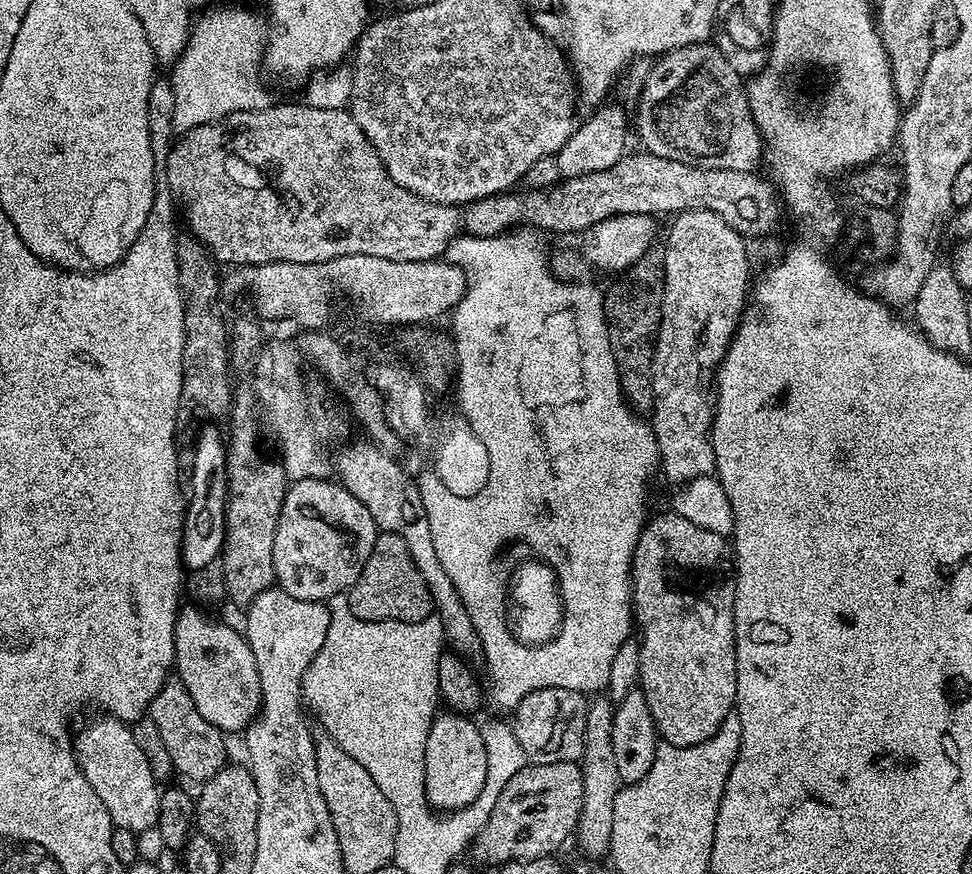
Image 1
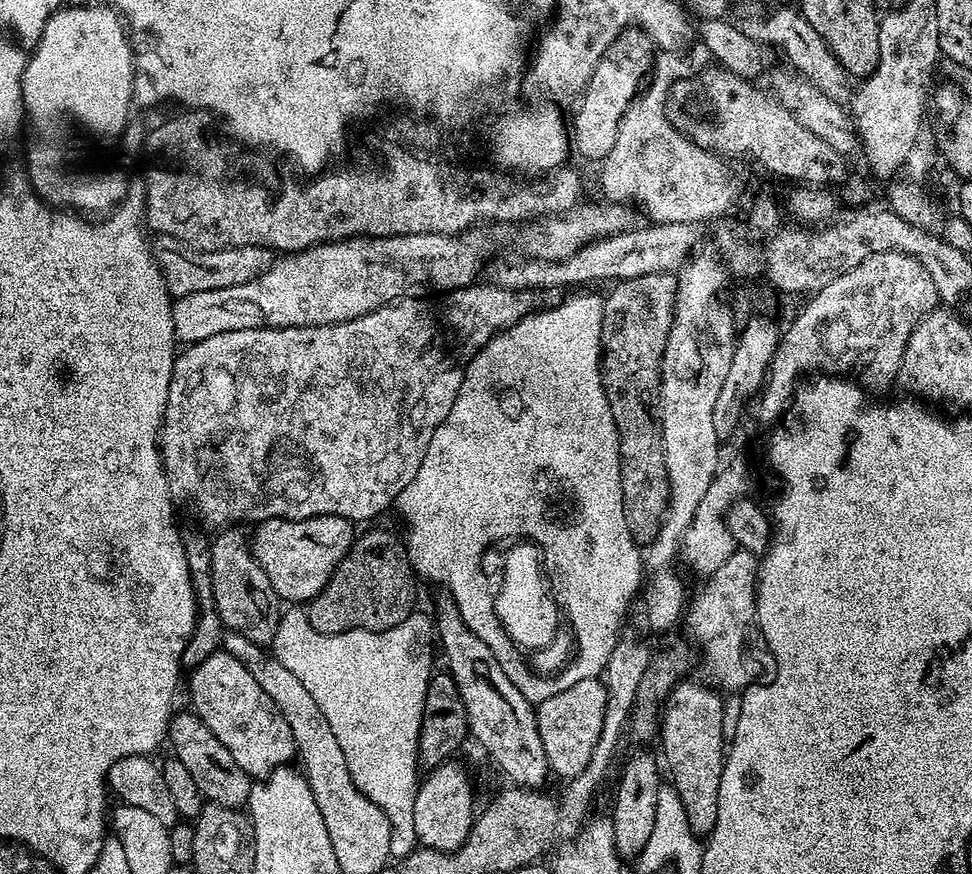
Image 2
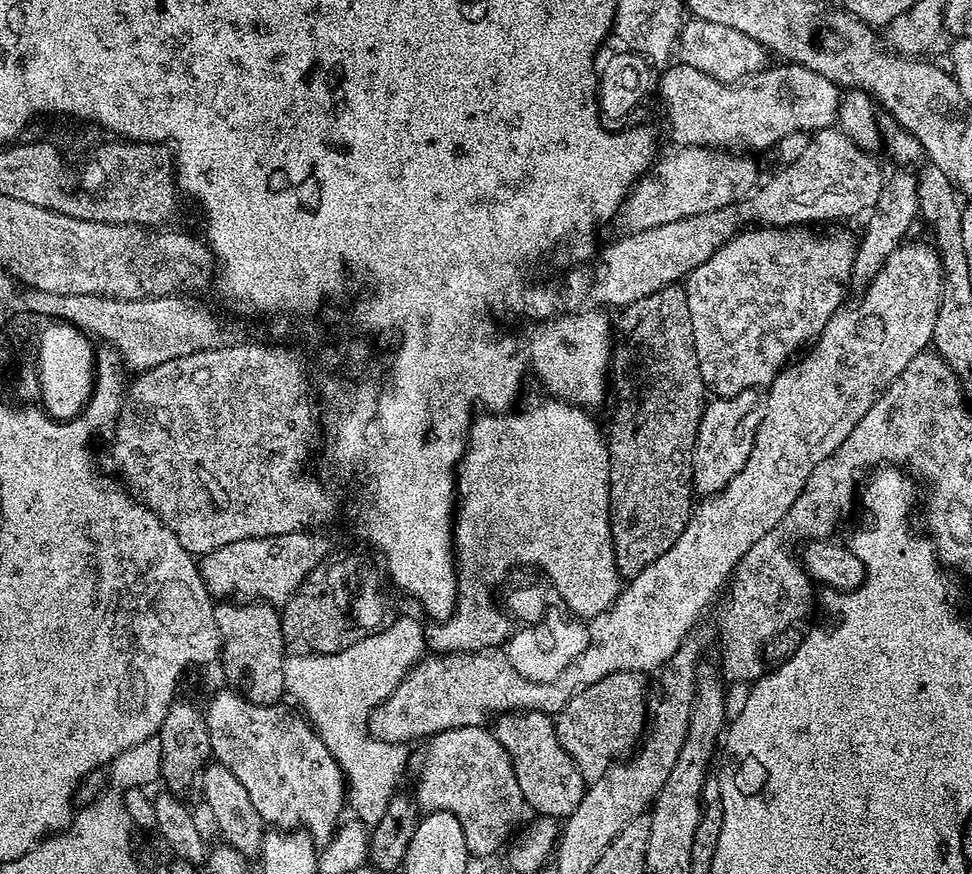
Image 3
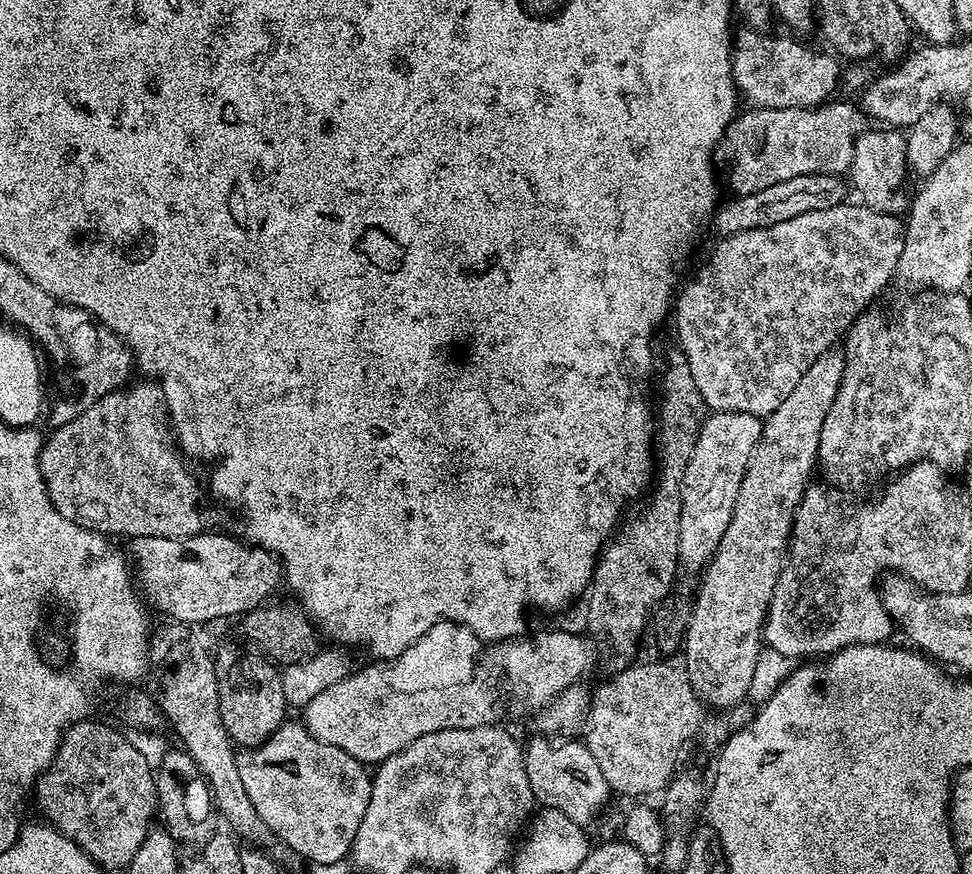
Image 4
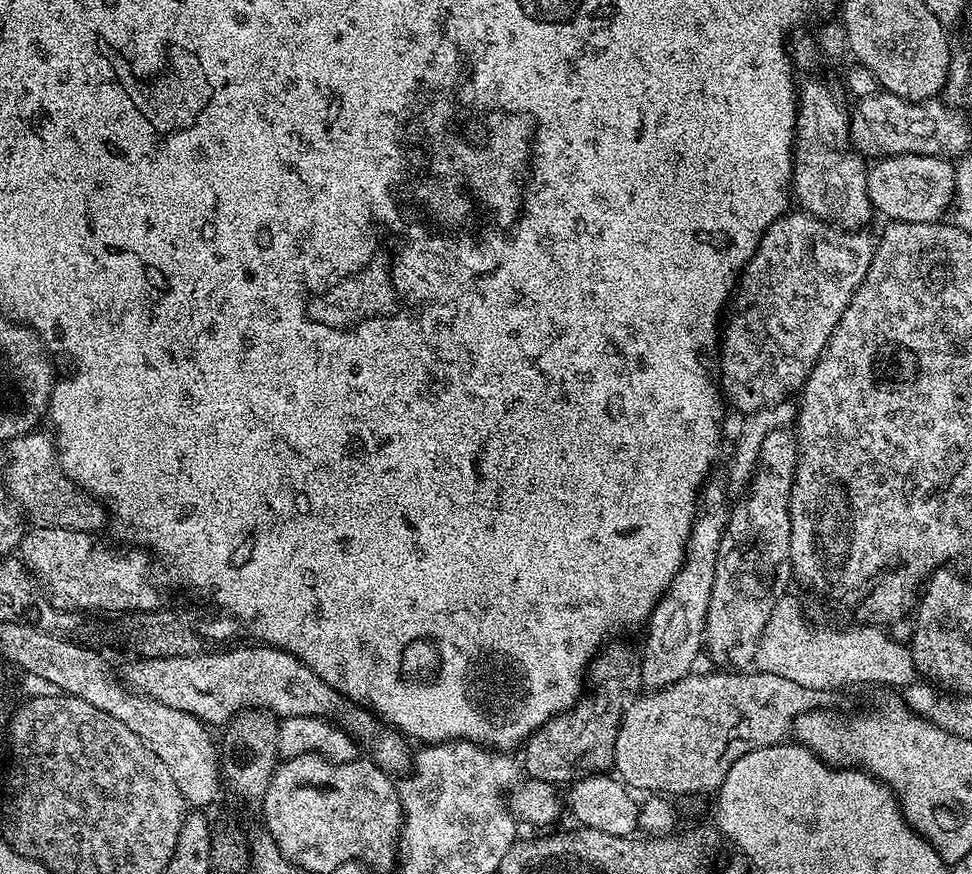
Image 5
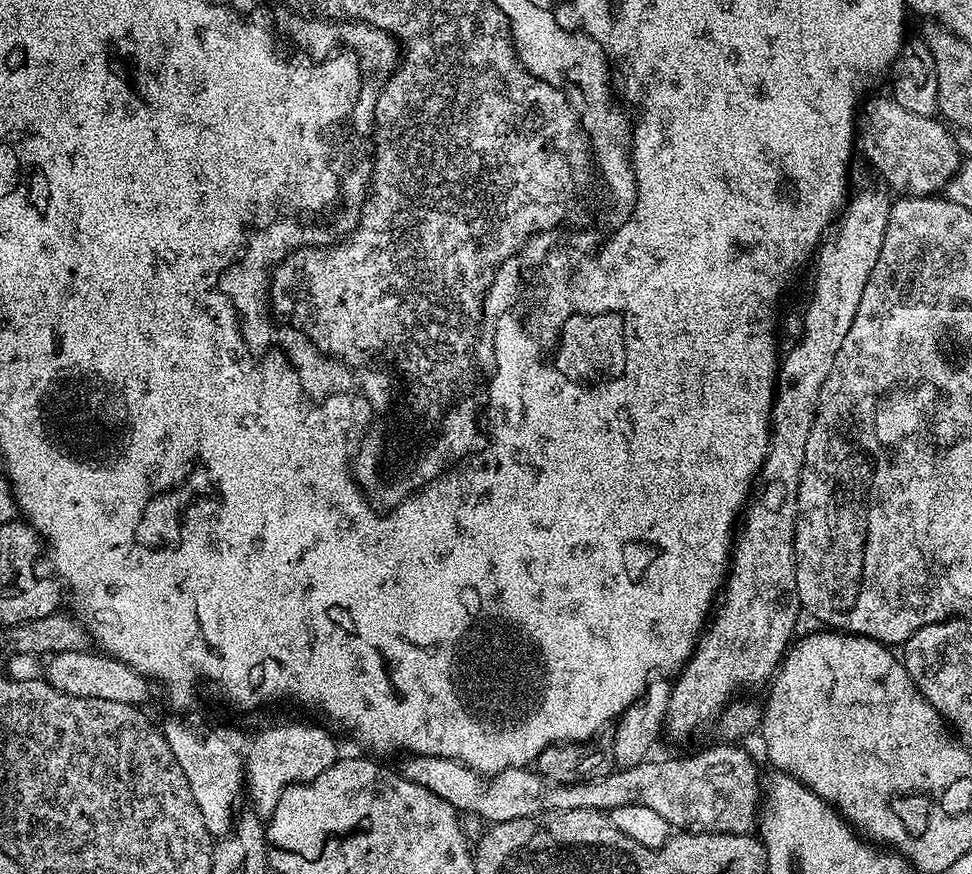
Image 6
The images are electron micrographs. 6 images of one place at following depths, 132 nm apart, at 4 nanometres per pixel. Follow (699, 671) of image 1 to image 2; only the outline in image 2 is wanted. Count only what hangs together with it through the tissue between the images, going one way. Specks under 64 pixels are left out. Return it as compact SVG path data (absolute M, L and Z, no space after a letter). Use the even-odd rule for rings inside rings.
M683 684L664 701L658 721L658 741L664 751L667 775L668 772L672 775L670 786L682 802L682 810L686 810L690 830L695 836L707 838L718 822L718 786L726 755L726 737L722 730L724 700L715 687Z

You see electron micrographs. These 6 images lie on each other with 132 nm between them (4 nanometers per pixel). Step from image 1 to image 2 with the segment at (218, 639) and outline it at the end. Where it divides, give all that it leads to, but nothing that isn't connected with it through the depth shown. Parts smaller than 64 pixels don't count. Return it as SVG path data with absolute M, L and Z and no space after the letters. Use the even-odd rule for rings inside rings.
M219 650L209 655L200 666L190 672L188 696L192 699L191 711L200 717L210 734L234 754L234 762L253 778L269 776L276 768L283 768L288 759L296 756L294 734L286 726L286 718L274 706L270 694L254 682L254 674L230 653Z

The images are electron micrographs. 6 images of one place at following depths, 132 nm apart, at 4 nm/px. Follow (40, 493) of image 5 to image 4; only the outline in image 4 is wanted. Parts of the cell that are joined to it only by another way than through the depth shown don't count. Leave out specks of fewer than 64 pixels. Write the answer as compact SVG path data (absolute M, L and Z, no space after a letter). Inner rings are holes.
M129 383L106 394L90 410L78 414L74 422L53 428L40 445L40 469L50 494L50 502L78 526L92 532L102 532L109 538L116 536L153 536L154 538L182 538L198 536L205 531L204 516L200 513L200 484L191 472L189 461L182 455L170 427L164 391L159 383Z

